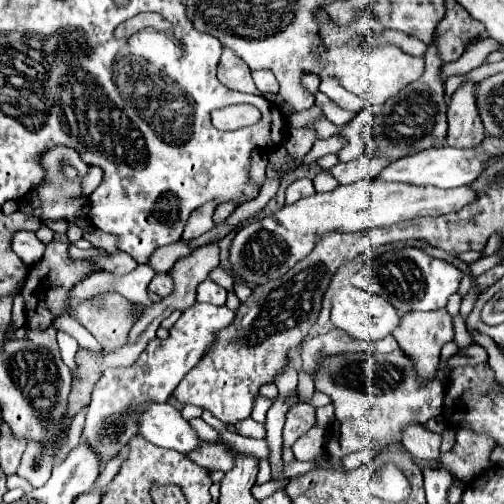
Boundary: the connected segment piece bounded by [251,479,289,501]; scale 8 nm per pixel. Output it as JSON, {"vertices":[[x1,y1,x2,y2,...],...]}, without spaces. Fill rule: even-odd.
{"vertices":[[283,479,277,482,273,482,273,480,269,482,265,482,265,484,254,484,251,492,252,495,257,498,257,500,261,501,264,498,267,498,271,496,271,494,275,493,275,490,278,490,279,488,283,488,285,484,288,484,288,479]]}

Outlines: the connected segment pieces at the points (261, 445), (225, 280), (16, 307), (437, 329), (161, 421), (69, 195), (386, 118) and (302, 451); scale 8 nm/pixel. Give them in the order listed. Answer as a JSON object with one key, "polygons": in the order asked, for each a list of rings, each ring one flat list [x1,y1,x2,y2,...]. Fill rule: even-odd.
{"polygons":[[[203,410,203,416,201,416,207,424,215,426,221,434,221,438,231,444,231,448,235,448,237,452,243,452,247,456,255,456,255,458,267,458,269,456,269,448,265,444,265,440,255,440,255,438,245,438,241,434,235,434,235,432,229,432,227,430,227,424,225,422,219,422,217,418,211,416,211,412]],[[217,266,217,268,209,274,209,278,211,278,211,280,215,280,217,284,221,284,223,288,227,288,227,291,234,292,234,276,231,276,225,268]],[[18,294,14,297,13,307,12,307,12,318,10,325,15,328,19,329,21,326,24,326,26,323,26,316,25,316,25,301,21,294]],[[441,308,441,312,407,312,399,320,399,328,395,328,393,336,397,338,401,350,409,354,415,362,417,374,423,382,435,376,435,366,439,362,439,352,441,346,449,340,453,340,453,324,451,324,451,314]],[[151,402,139,414,137,434,161,448,171,448,181,454,195,450,201,440,191,430,189,422,169,402]],[[67,146,49,148,49,152,39,156,39,164,43,166,45,176,43,176,41,184,37,184,35,190,31,190,27,194,27,198,19,202,19,212,27,214,27,216,37,216,41,222,45,222,45,220,49,220,49,222,65,220,65,222,71,222,71,224,83,228,83,230,89,228,91,226,91,222,87,220,87,200,89,198,83,194,83,188,81,188,81,180,89,172,89,164,83,164,79,152,75,152,73,148,67,148],[65,166,77,168,79,174,77,174,75,180,65,178,65,174,63,174]],[[433,34,433,42,429,44,427,52,423,54,423,62,425,62,423,76,419,80,415,80,415,84,409,84,407,88,403,88,399,94,391,96,391,100,387,100,383,106,379,106,375,110,373,138,375,138,377,156,369,158,367,152,363,152,359,158,355,158,351,162,341,162,331,168,331,174,339,180,339,184,371,180,381,172,381,168,385,168,387,164,391,164,403,156,411,156,411,154,417,154,427,148,443,146,443,140,447,136,449,100,445,96,445,82,441,80,443,60,439,60,439,52,435,48,435,34]],[[313,426,293,444,293,454,297,460,313,460,315,456,325,452,325,444,327,444,327,428]]]}

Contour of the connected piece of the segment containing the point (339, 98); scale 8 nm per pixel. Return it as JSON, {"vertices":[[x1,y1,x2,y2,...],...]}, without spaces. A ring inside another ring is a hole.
{"vertices":[[331,76,331,78,327,78,327,80,321,80,319,90,325,92,325,94,327,94,337,106,341,106,343,110,349,110,349,112,355,112,355,114,357,114,357,110,361,110,361,100,359,100,355,94,347,92,347,90,335,80,335,76]]}

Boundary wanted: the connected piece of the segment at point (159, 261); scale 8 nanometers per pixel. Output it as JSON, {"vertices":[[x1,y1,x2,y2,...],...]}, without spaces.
{"vertices":[[179,240,179,242,175,242,175,244,157,248,157,250,151,254,151,258,149,258,147,264,149,264,153,270,167,272,167,268,171,268,171,266,175,264,175,262,173,262,175,258,179,258,179,256,187,256,191,250,193,250,193,248,189,248,183,240]]}

